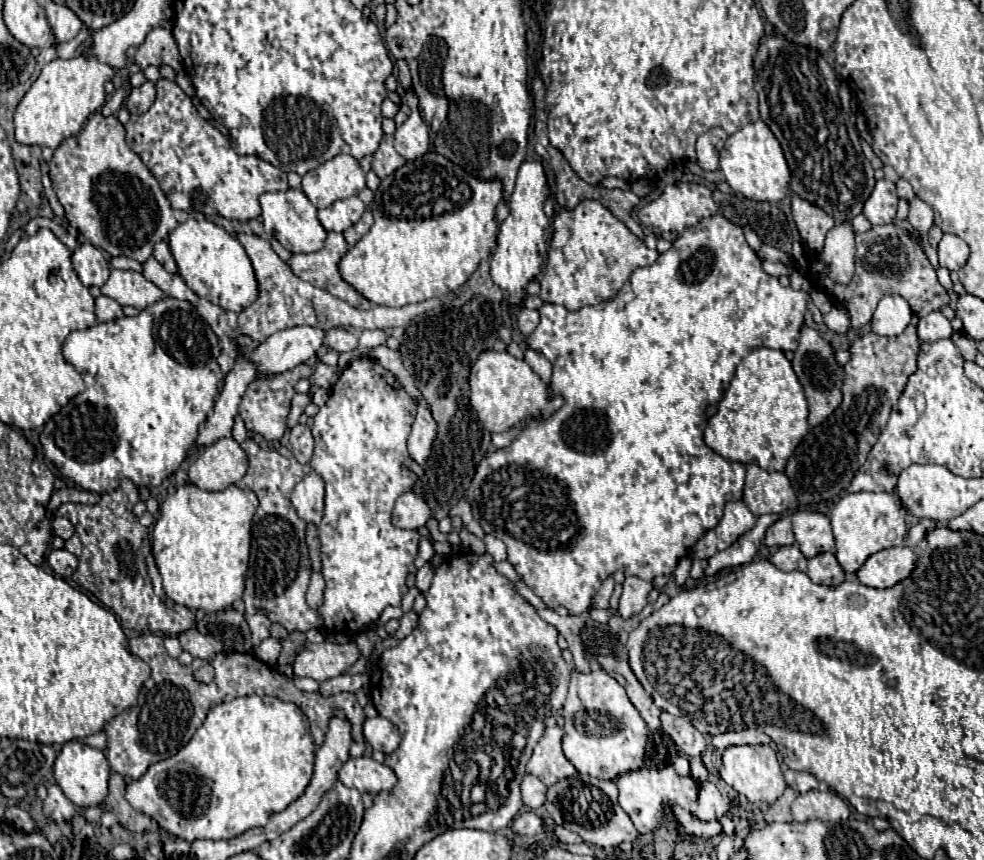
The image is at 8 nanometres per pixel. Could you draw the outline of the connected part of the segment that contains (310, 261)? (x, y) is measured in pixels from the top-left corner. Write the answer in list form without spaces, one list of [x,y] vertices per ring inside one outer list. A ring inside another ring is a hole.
[[[328,232],[324,240],[324,248],[312,254],[290,254],[290,260],[286,262],[288,268],[302,280],[310,282],[316,288],[322,288],[330,292],[332,296],[348,302],[354,308],[368,310],[372,304],[366,302],[358,292],[354,292],[352,286],[346,286],[338,274],[338,262],[346,254],[348,244],[342,234]]]

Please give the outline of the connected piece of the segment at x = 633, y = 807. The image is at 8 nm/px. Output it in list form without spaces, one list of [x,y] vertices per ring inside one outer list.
[[[666,766],[662,770],[648,770],[648,768],[632,770],[632,772],[626,772],[626,774],[620,774],[618,778],[614,778],[614,784],[618,786],[618,804],[630,816],[630,820],[634,822],[634,826],[640,834],[652,832],[660,824],[658,818],[662,816],[664,804],[668,804],[668,806],[680,804],[680,806],[688,808],[690,812],[696,812],[698,784],[690,776],[686,776],[686,778],[676,776],[676,772],[670,766]]]

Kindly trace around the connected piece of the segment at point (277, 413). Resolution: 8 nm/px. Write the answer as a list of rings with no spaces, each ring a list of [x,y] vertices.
[[[300,364],[294,370],[288,370],[286,374],[278,374],[274,378],[256,378],[254,382],[250,382],[240,402],[240,416],[246,428],[262,434],[266,440],[280,440],[286,432],[286,418],[290,412],[292,396],[296,394],[294,382],[300,378],[310,378],[310,374],[312,374],[312,368],[306,364]]]

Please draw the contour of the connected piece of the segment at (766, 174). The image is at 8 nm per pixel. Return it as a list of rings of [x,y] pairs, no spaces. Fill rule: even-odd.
[[[756,120],[734,132],[720,150],[720,172],[736,194],[758,202],[780,202],[790,192],[790,170],[770,128]]]

